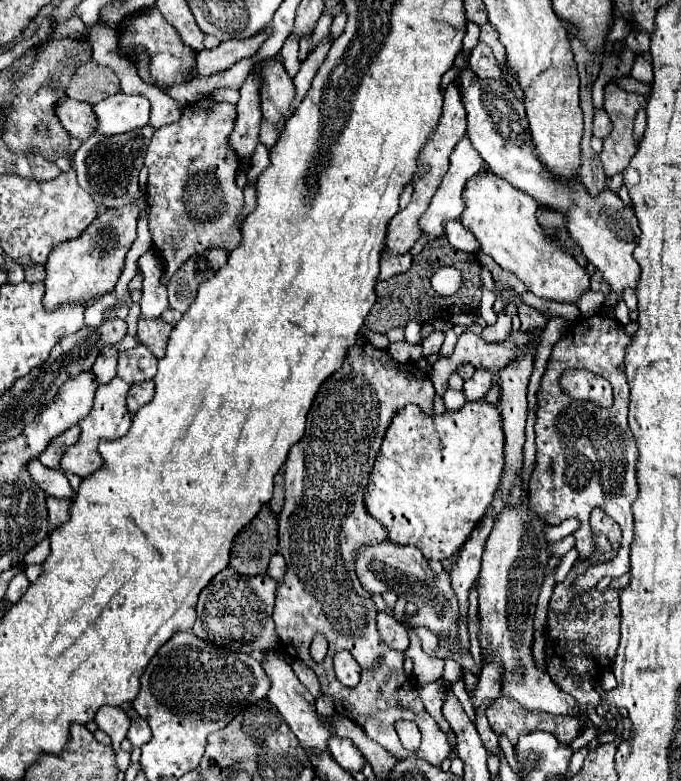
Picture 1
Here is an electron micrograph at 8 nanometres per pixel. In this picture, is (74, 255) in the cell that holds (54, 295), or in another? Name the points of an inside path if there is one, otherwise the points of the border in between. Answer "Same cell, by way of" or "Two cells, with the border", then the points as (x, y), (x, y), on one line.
Same cell, by way of (65, 275)

